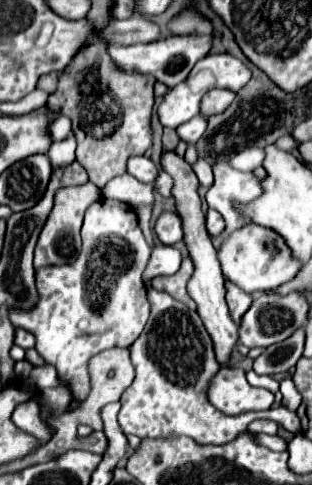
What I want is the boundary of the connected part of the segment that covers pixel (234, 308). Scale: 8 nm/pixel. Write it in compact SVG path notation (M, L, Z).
M227 280L227 304L229 304L229 314L235 324L241 322L241 316L249 310L251 300L253 300L251 294L241 292L241 288L237 288L235 284L229 284Z

